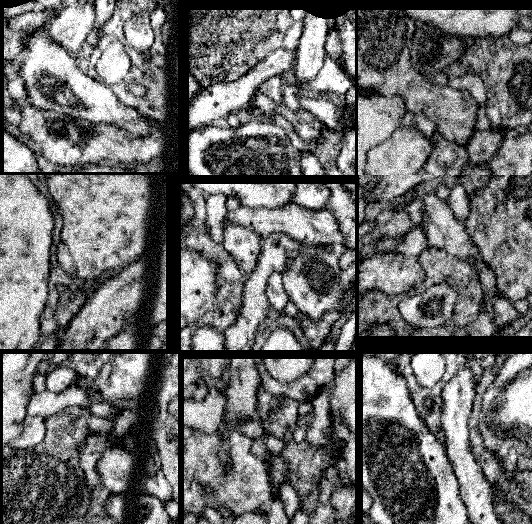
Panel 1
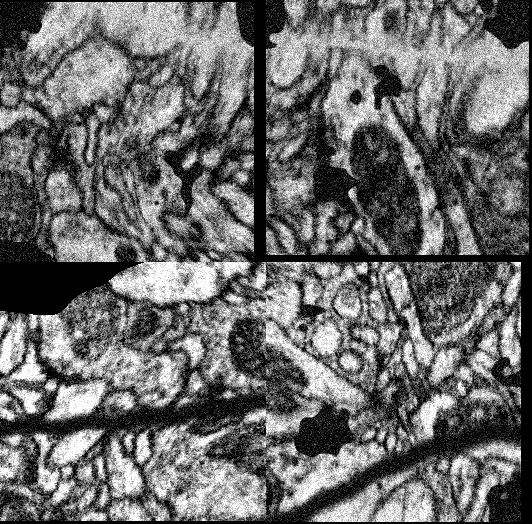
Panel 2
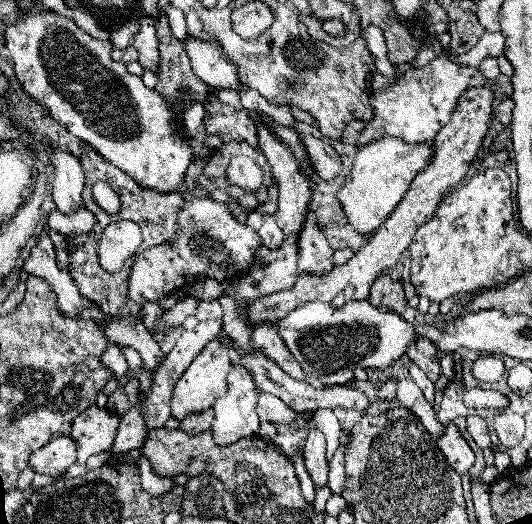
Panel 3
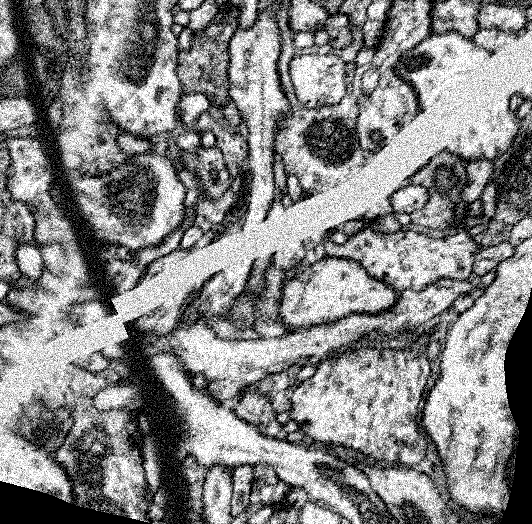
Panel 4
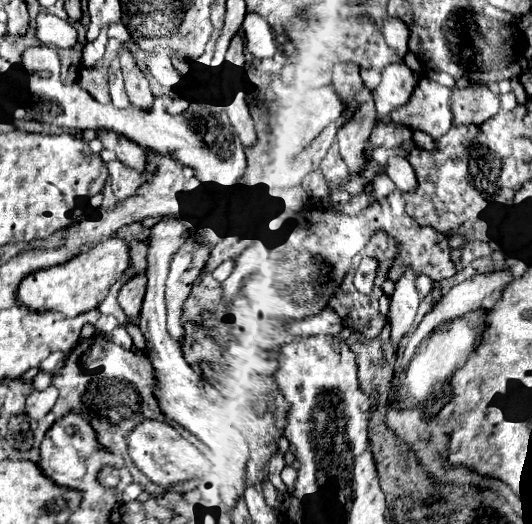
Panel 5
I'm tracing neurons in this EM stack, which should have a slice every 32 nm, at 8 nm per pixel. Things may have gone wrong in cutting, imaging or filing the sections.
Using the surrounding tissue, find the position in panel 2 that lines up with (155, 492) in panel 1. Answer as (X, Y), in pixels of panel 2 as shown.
(135, 230)

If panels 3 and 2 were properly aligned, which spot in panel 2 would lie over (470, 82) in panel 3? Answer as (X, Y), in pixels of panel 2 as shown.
(31, 88)

